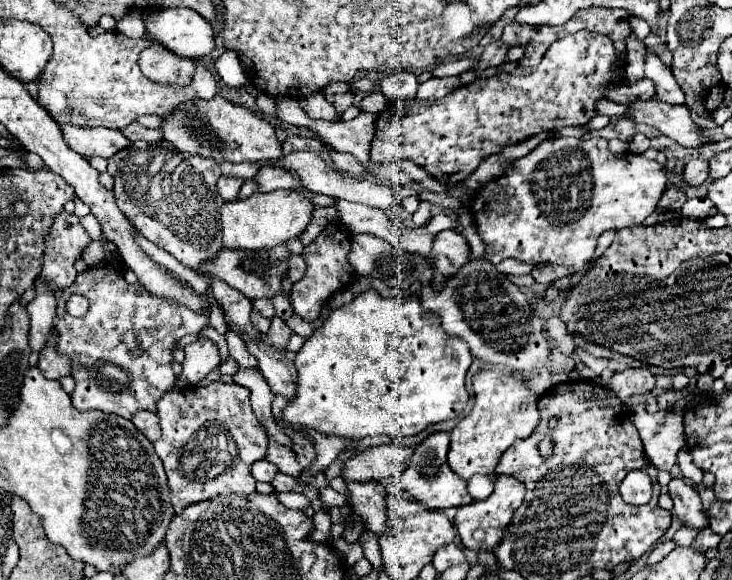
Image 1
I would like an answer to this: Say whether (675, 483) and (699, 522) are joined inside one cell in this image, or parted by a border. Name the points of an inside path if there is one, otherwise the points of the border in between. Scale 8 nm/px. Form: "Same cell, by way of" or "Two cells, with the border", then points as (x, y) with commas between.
Same cell, by way of (692, 508)

